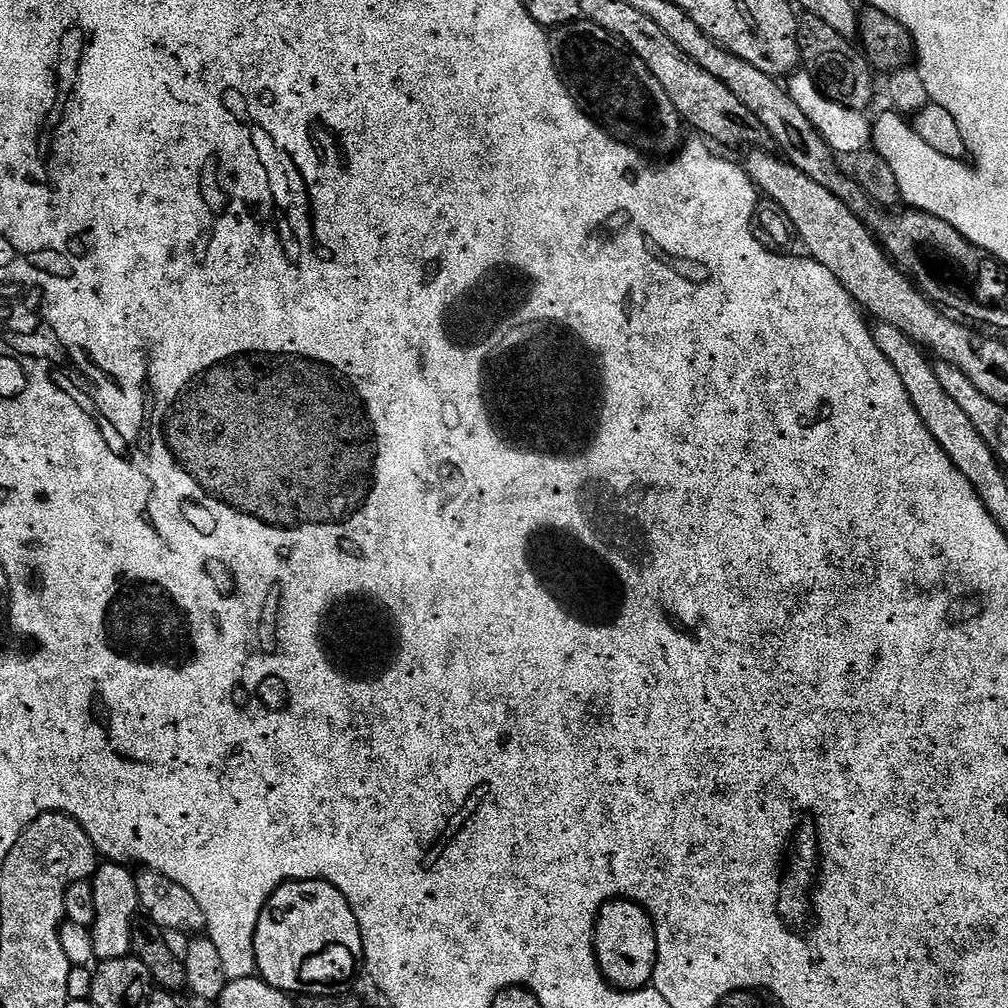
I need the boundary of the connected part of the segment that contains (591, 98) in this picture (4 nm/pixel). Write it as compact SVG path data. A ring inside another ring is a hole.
M583 18L551 29L552 57L576 103L597 121L613 140L621 140L645 153L679 153L685 143L686 125L679 110L662 90L662 82L650 74L646 62L634 54L622 38Z

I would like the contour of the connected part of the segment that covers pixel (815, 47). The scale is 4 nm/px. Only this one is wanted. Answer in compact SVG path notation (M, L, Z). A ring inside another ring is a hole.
M804 14L799 17L799 22L800 54L803 63L818 77L823 91L839 104L853 108L855 112L868 110L876 96L877 73L867 55L857 45L856 49L849 37L838 34L838 30L826 26L822 18Z

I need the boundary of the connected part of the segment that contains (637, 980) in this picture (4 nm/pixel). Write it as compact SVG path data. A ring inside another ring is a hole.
M617 898L608 901L602 906L600 916L596 920L596 961L600 964L600 972L604 979L614 988L621 990L635 990L647 988L653 983L652 975L656 972L656 952L658 956L658 941L656 939L656 926L652 917L641 904L633 900Z

